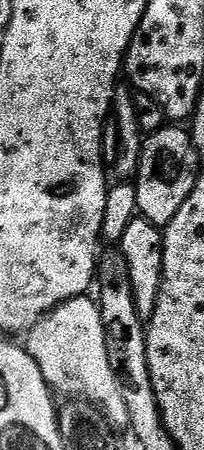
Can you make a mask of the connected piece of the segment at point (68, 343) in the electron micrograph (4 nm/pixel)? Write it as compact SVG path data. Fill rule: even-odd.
M88 294L75 296L74 299L59 304L53 312L45 314L37 324L28 329L26 347L34 358L34 362L38 362L38 370L42 370L42 374L53 393L60 395L61 392L62 395L68 396L64 398L79 398L96 405L104 413L113 429L124 430L129 427L126 398L122 398L124 386L120 383L120 379L116 377L116 371L112 369L110 354L106 346L106 330L102 322L100 305L93 297L92 300L90 297L91 295Z

